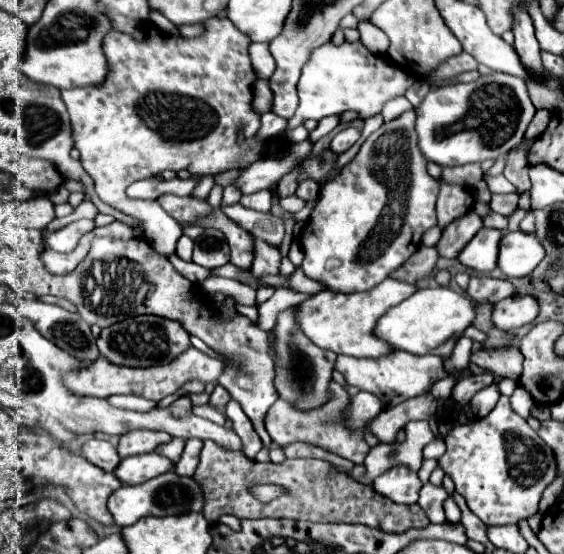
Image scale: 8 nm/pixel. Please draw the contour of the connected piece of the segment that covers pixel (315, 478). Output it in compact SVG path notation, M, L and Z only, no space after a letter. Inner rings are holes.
M206 440L204 448L200 452L200 464L192 478L196 484L202 486L202 494L204 494L202 514L210 524L218 524L222 514L232 514L240 520L242 518L290 518L290 520L308 520L308 522L330 522L330 524L364 524L364 526L378 528L384 532L402 534L408 528L412 528L412 524L416 526L416 522L420 526L426 526L422 522L430 522L426 512L418 504L402 506L392 500L384 500L382 496L376 496L376 492L372 492L372 486L364 488L362 484L356 484L356 480L346 472L340 472L340 476L332 476L332 480L324 480L324 472L328 472L328 468L332 468L330 462L314 460L314 458L284 460L280 464L274 464L274 462L262 464L262 462L246 458L240 450L228 450L228 448L218 446L212 440ZM256 484L276 484L276 486L282 486L286 492L268 504L262 504L252 494L252 486L256 486Z

